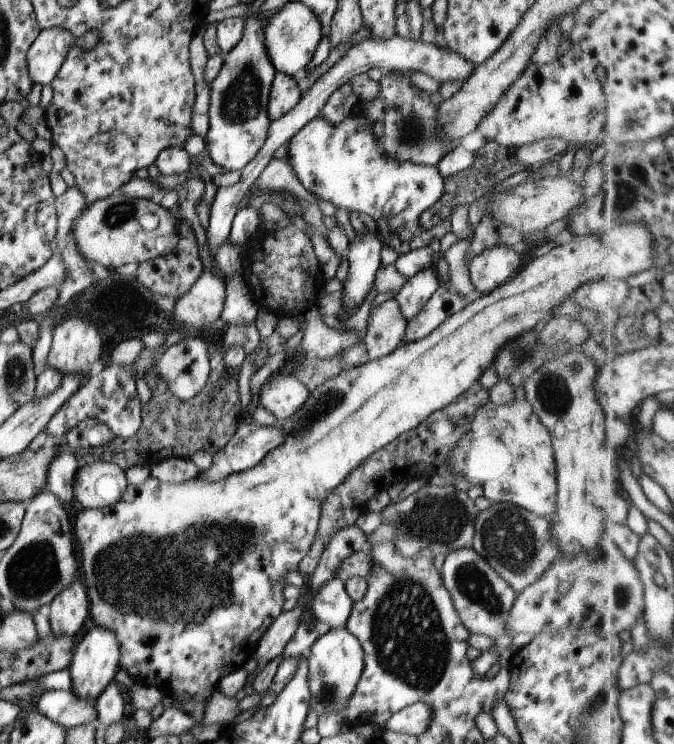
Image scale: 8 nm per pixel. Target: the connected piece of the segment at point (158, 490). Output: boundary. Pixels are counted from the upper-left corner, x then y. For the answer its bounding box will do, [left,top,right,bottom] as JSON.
[72,220,658,724]

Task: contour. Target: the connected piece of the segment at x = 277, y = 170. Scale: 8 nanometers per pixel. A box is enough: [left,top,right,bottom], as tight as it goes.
[253,158,319,205]

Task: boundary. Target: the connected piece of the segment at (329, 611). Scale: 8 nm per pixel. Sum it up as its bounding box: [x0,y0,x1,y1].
[310,577,354,629]

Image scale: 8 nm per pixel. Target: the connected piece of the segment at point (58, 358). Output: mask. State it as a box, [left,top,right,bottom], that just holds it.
[47,318,102,379]

